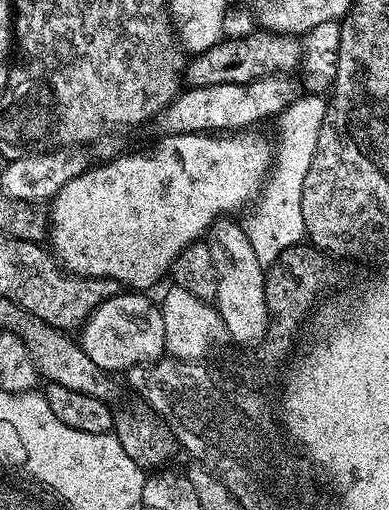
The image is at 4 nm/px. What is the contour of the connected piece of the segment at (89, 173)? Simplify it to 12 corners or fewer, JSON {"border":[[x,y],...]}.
{"border":[[256,129],[165,134],[63,185],[50,247],[136,293],[261,194]]}

